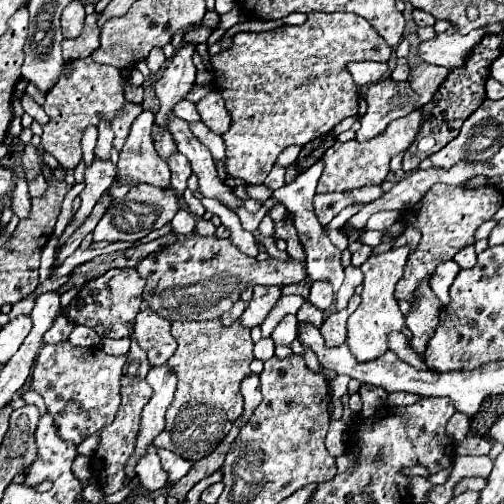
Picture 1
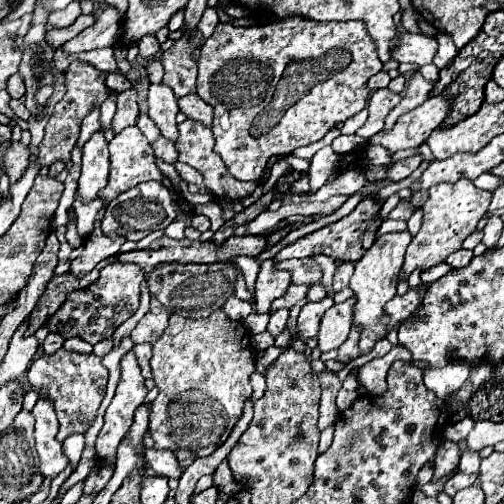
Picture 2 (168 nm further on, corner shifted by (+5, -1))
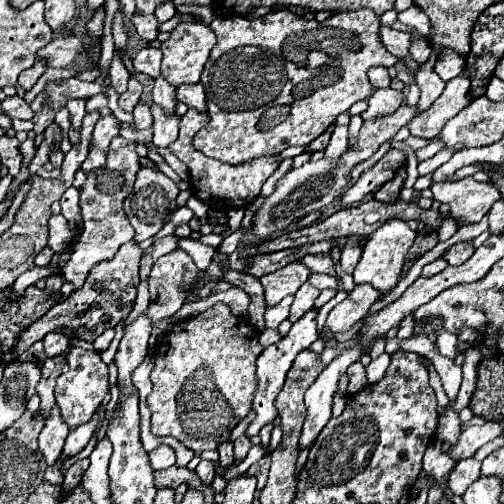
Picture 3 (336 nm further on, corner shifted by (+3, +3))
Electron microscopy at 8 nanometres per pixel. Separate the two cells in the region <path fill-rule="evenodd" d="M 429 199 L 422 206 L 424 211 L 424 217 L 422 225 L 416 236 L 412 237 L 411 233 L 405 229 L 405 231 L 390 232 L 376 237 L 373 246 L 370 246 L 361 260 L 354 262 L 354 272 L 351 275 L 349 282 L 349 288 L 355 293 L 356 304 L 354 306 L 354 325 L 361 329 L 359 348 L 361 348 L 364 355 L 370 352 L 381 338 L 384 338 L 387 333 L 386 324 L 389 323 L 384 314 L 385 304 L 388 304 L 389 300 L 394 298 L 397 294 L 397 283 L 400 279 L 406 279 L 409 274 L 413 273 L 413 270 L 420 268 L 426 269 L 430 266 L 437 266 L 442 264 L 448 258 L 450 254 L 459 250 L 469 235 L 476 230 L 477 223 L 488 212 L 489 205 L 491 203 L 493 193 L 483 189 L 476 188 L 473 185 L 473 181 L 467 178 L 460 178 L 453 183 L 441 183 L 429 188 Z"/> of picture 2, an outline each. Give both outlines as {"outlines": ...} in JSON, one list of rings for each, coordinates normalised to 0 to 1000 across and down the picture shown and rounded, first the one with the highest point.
{"outlines":[[[[913,353],[899,363],[875,363],[851,373],[851,395],[837,409],[841,431],[825,468],[808,490],[802,522],[792,542],[794,554],[806,554],[819,536],[845,534],[877,524],[893,504],[911,496],[931,466],[944,456],[946,442],[968,421],[978,383],[944,373],[938,359]]],[[[804,458],[774,460],[746,470],[740,488],[734,488],[716,516],[702,520],[702,540],[696,546],[692,571],[704,581],[702,645],[716,653],[712,690],[722,704],[734,698],[756,671],[768,661],[766,643],[772,641],[762,623],[764,603],[788,583],[792,542],[802,522],[804,502],[817,476],[815,462]]]]}

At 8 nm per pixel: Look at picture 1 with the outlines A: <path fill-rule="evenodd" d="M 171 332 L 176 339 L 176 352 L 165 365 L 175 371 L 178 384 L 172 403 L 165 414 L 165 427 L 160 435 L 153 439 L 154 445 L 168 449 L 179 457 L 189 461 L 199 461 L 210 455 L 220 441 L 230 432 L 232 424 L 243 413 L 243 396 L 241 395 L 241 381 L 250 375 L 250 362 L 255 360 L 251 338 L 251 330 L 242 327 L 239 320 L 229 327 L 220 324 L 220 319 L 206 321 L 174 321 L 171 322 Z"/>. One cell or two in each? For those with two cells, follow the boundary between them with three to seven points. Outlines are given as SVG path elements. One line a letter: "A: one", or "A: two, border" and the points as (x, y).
A: one

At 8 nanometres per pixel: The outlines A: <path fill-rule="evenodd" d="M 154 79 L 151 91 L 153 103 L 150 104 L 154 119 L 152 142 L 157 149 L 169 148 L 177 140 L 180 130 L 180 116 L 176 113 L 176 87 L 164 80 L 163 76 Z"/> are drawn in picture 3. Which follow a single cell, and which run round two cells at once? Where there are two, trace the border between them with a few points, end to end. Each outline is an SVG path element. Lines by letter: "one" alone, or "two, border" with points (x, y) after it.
A: two, border (152, 104), (156, 103), (165, 112), (175, 113)

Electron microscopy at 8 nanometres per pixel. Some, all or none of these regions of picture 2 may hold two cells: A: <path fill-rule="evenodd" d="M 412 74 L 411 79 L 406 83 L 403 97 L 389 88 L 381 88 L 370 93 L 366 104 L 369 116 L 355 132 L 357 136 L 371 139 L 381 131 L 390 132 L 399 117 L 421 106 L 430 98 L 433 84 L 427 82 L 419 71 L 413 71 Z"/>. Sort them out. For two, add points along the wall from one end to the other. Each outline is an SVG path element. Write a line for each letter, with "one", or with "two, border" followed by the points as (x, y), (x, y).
A: two, border (402, 97), (386, 115), (383, 130)

